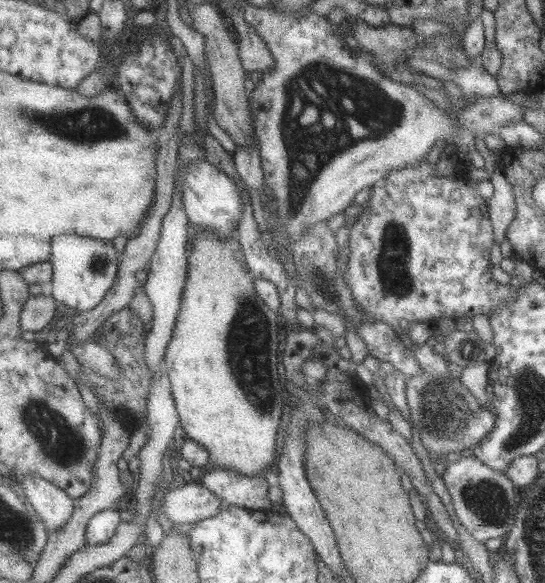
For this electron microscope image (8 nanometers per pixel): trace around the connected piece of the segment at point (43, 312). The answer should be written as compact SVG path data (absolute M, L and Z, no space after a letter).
M32 294L24 304L20 325L24 331L42 331L54 319L56 309L58 303L53 295Z

